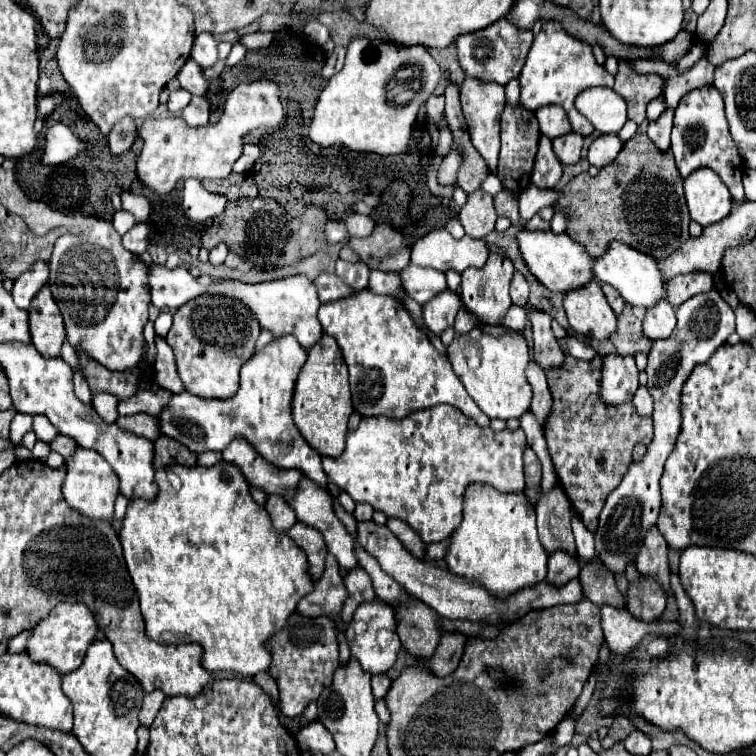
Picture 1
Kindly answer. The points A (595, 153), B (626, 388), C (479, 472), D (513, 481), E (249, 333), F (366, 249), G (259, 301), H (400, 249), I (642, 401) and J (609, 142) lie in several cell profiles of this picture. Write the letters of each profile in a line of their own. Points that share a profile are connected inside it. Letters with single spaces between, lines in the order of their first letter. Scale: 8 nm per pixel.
A J
B
C D
E
F H
G
I

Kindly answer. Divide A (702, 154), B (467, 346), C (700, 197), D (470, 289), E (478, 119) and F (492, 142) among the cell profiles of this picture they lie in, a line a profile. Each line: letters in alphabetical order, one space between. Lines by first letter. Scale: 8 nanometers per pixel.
A
B
C
D
E F

